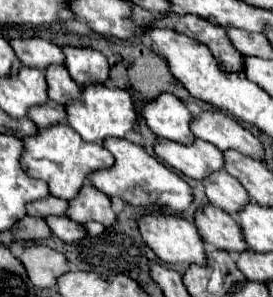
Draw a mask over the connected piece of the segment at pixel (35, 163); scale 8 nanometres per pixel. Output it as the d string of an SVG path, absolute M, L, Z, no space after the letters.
M54 124L46 130L38 130L34 138L22 138L24 154L20 164L32 178L42 178L48 184L52 196L72 200L78 190L88 182L88 174L94 170L104 170L114 166L114 156L94 142L82 142L80 134L74 132L68 124Z

